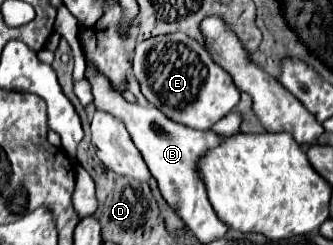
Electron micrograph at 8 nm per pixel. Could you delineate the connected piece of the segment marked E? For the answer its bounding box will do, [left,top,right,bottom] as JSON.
[133,33,239,129]

